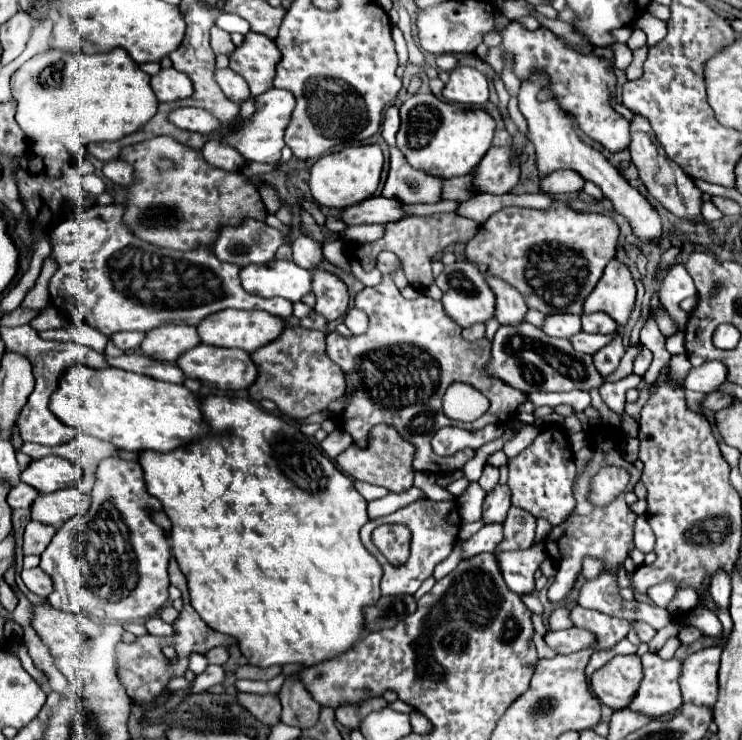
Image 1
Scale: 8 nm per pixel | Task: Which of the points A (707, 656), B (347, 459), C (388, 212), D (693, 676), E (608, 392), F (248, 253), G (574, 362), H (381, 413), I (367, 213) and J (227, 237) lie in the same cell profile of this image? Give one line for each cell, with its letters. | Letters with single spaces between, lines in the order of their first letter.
A D
B
C I
E
F J
G
H

